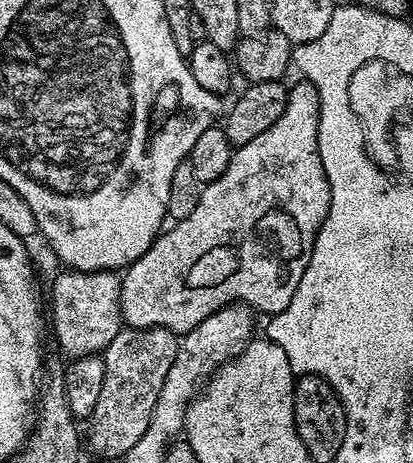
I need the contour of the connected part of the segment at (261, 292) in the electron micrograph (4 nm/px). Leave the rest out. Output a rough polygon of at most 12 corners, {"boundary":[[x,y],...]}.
{"boundary":[[288,87],[123,272],[120,317],[182,337],[290,305],[332,204],[320,98]]}

